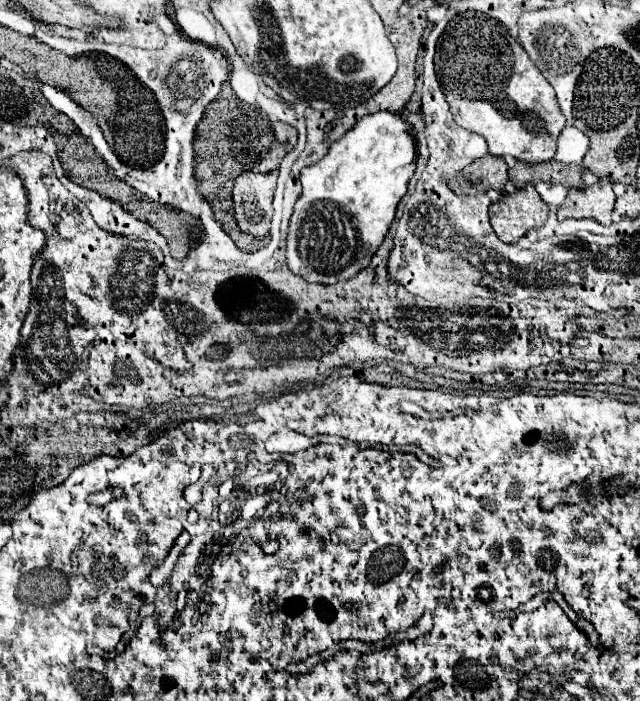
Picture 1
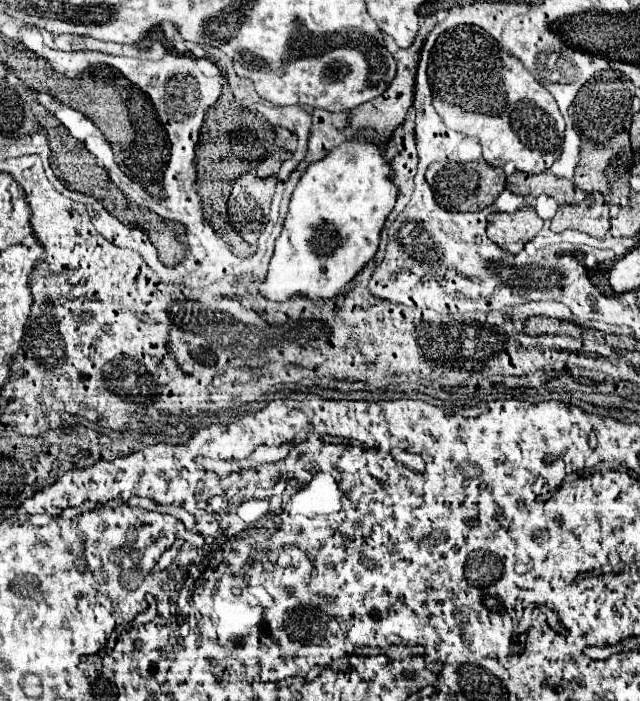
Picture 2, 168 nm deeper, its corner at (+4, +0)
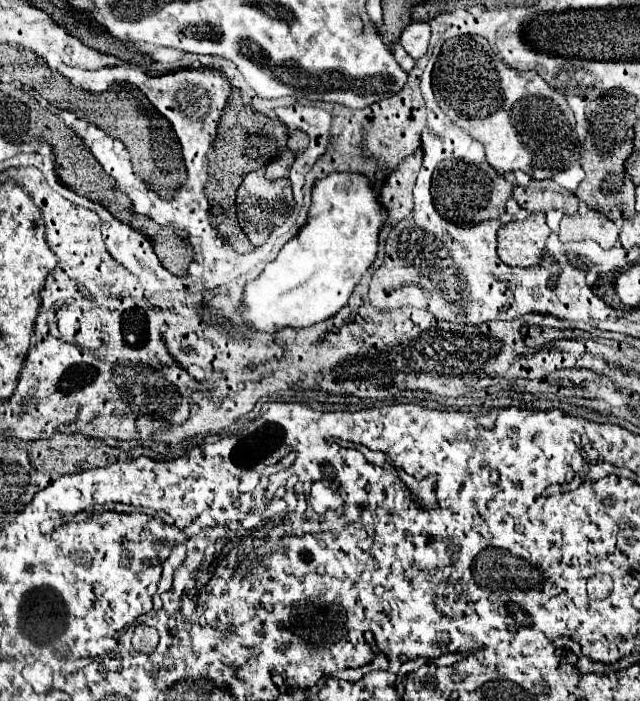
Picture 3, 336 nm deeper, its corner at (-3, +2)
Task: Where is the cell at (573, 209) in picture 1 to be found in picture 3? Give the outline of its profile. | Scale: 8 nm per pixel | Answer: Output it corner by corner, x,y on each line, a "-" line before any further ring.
581,209
575,217
561,219
559,239
567,241
595,241
603,249
611,249
619,239
619,229
611,219
603,217
603,213
593,209

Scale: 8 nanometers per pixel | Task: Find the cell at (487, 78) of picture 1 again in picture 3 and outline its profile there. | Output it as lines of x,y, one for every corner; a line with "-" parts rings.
463,35
443,43
441,53
433,67
433,91
443,113
461,129
465,129
475,141
483,143
487,163
497,173
525,171
533,179
551,179
559,171
575,165
581,159
581,147
575,133
575,117
567,105
567,99
551,89
535,71
515,71
501,63
493,53
491,45
483,37

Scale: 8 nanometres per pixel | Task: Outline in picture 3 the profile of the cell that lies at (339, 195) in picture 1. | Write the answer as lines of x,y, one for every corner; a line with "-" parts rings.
331,173
325,179
319,179
313,187
313,203
309,209
309,219
301,231
283,245
275,261
271,261
263,273
245,285
241,299
241,317
243,323
261,333
275,333
283,327
309,327
319,321
333,317
341,307
347,305
347,299
361,275
369,269
377,255
377,235
387,219
387,211
377,201
377,193
371,189
371,183
363,175
355,173

